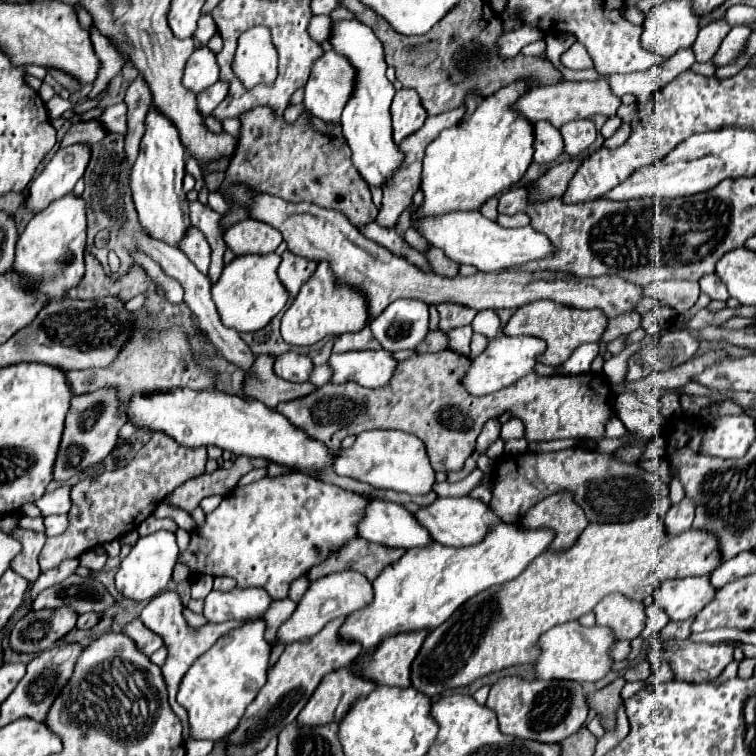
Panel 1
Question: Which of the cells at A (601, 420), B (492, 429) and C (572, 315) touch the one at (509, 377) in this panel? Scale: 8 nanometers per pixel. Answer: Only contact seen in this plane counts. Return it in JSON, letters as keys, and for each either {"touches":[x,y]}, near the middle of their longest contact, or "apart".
{"A":{"touches":[488,393]},"B":"apart","C":{"touches":[534,336]}}

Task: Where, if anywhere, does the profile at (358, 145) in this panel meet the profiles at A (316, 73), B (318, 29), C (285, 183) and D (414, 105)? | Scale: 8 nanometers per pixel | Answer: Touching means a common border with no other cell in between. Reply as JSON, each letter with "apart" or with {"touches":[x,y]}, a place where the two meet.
{"A":{"touches":[353,79]},"B":{"touches":[329,30]},"C":{"touches":[353,162]},"D":{"touches":[390,120]}}

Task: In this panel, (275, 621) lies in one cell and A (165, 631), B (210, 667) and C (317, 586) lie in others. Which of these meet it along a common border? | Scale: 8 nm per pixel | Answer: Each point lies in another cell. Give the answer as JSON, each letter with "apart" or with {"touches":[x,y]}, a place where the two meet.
{"A":"apart","B":{"touches":[265,630]},"C":{"touches":[285,621]}}

